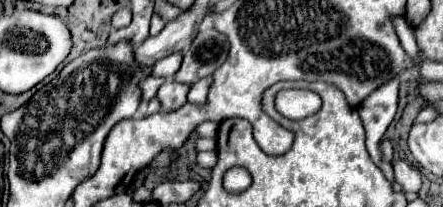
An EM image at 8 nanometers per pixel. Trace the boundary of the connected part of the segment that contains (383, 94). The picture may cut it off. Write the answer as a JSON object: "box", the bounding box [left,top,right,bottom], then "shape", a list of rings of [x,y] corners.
{"box":[358,79,402,191],"shape":[[[392,79],[390,83],[382,85],[378,91],[374,91],[370,97],[366,97],[366,101],[362,101],[362,105],[358,107],[360,119],[362,119],[364,129],[366,129],[366,149],[372,157],[372,161],[384,171],[384,175],[392,183],[394,191],[402,191],[402,187],[400,187],[400,183],[394,181],[392,165],[382,161],[380,139],[384,137],[384,131],[388,129],[388,125],[392,123],[392,119],[396,115],[398,83],[400,83],[398,79]]]}

